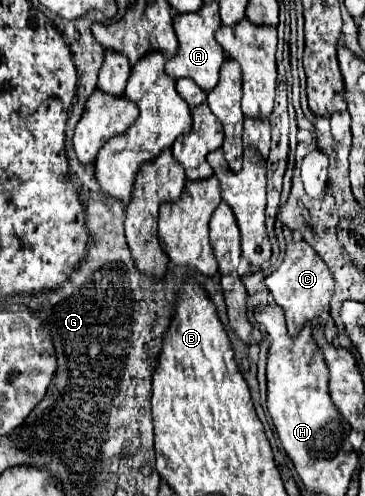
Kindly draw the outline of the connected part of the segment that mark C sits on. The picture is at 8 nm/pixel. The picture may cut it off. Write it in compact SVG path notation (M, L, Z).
M288 241L286 255L282 265L266 277L266 285L274 295L274 301L284 309L288 333L294 337L300 333L304 323L320 317L324 325L326 339L332 341L338 335L336 323L330 317L330 299L334 295L334 275L328 265L320 259L320 255L306 241Z

